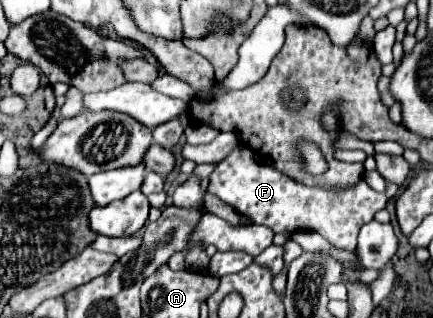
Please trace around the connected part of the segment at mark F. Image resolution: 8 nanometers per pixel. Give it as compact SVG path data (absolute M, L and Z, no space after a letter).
M238 145L232 153L228 153L222 161L214 163L214 171L210 175L208 193L216 195L224 203L232 205L240 215L248 217L254 225L264 225L274 233L300 233L300 231L316 231L326 237L332 245L344 247L348 251L356 249L356 237L364 223L370 223L374 215L386 207L388 197L384 193L376 193L364 179L356 185L348 187L308 187L298 183L278 171L272 165L260 163L256 153Z

